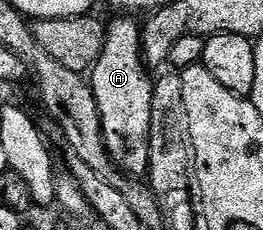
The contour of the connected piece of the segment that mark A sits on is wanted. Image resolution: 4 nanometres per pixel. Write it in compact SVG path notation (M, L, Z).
M114 17L106 28L100 57L88 75L100 109L102 137L114 166L130 177L142 177L150 169L150 126L155 80L142 58L142 29L134 17Z

